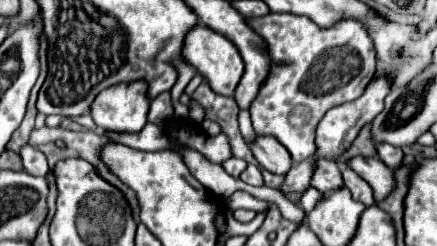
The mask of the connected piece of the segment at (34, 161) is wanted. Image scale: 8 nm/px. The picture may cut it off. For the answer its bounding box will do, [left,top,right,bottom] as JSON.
[21,144,49,176]

